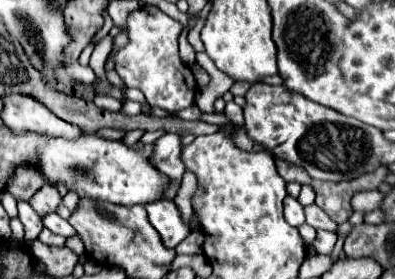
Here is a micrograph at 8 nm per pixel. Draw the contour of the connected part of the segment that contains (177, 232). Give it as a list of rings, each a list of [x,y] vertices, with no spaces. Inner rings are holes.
[[[167,199],[153,201],[147,203],[145,209],[149,213],[151,225],[159,231],[167,247],[177,247],[189,235],[189,225],[181,217],[181,211],[175,205],[175,201],[167,201]]]

